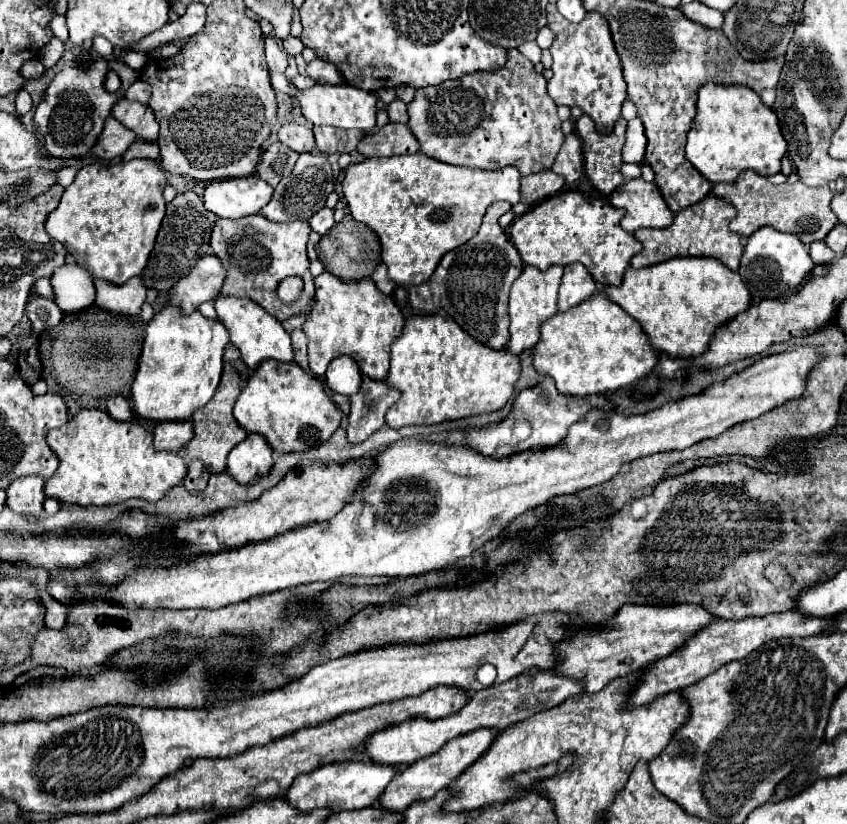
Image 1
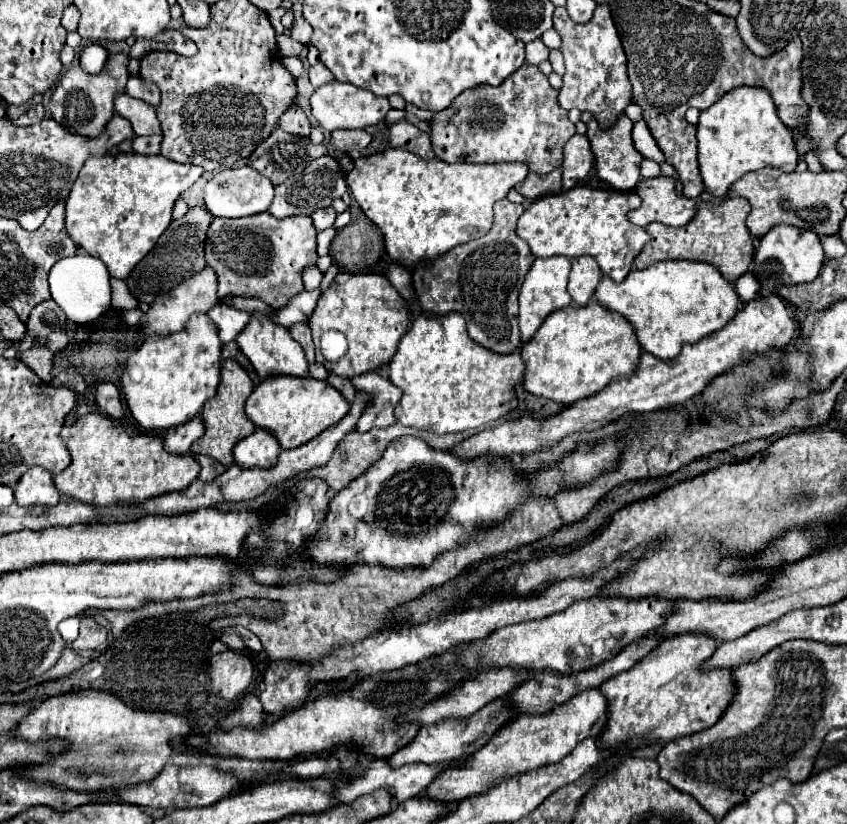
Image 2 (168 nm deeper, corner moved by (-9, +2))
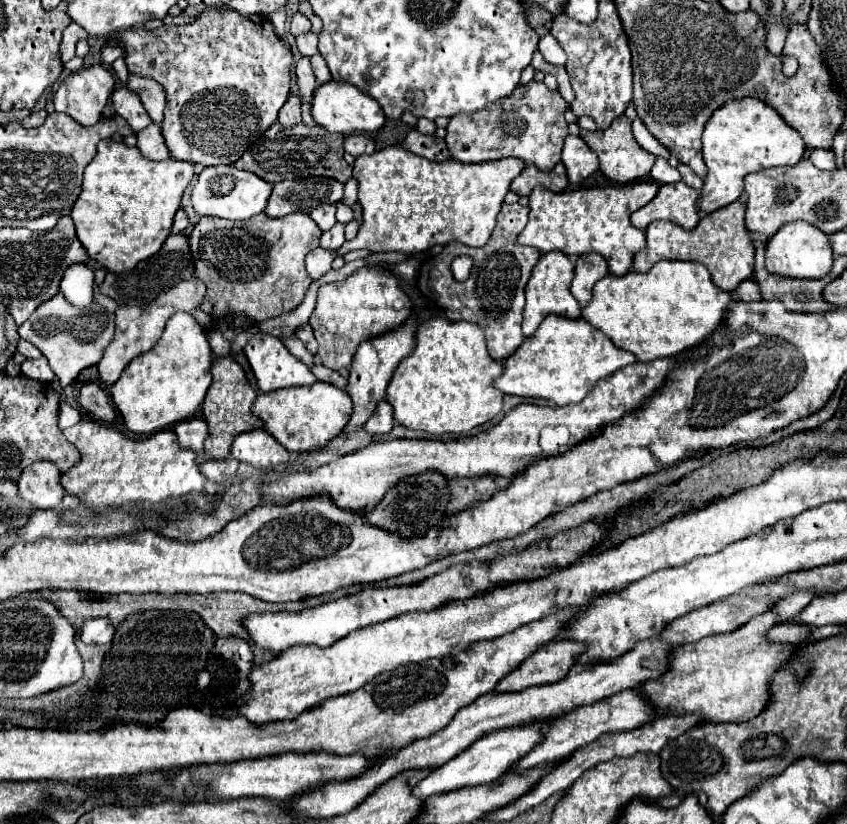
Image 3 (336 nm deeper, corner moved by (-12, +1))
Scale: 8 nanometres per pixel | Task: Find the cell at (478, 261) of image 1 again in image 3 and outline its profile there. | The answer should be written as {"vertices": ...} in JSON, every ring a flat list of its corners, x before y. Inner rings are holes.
{"vertices":[[503,204,497,216,497,226,485,246,473,250,469,246,449,242,439,256,429,258,419,270,417,284,421,292,427,298,435,300,451,322,467,320,483,328,485,338,487,338,487,352,493,360,505,360,525,340,521,332,521,318,523,318,523,306,525,306,525,284,531,276,533,266,537,264,541,256,535,248,521,246,517,242,517,234,525,228,529,212,529,207,521,206,521,204],[463,254,471,256,475,264,473,264,471,276,465,282,457,282,451,274,451,262,453,258,463,256]]}

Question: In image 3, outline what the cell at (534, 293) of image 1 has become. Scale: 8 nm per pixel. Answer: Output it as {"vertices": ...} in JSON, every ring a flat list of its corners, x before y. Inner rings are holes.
{"vertices":[[549,252,549,254,543,254,539,258,539,262,533,268,533,274,527,282,527,288,525,288,527,304,525,304,525,310,523,310,521,324,525,336,531,336,547,314,559,314,559,316,565,316,565,318,581,318,581,306,569,290,573,274,575,274,575,262,561,252]]}

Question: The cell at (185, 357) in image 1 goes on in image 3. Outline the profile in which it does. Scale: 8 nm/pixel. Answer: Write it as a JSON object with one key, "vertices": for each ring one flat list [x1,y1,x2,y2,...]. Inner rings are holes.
{"vertices":[[177,312,165,324,159,342,145,354,139,354,123,370,121,378,109,388,111,400,129,432,151,434,177,422,193,418,211,384,211,348,207,332,187,312]]}

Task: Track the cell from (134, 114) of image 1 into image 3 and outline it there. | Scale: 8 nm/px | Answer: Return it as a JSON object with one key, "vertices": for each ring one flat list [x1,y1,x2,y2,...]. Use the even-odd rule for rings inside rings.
{"vertices":[[121,86,121,88,117,88,117,90,113,92,111,104,113,104,113,110,115,110,119,116,123,116,135,132,141,132,145,126,151,124,149,114,147,114,147,110,143,108,139,96,133,94,127,86]]}

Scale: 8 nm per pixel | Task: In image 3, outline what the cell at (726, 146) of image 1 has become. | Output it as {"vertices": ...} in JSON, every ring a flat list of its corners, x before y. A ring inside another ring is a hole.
{"vertices":[[757,98,727,102,711,116,703,132,703,162,707,166,707,176,701,190,699,210,709,214,735,202,743,192,743,178,747,174,759,172,759,168,793,166,801,160,803,152,805,144,797,130,789,128,765,102]]}

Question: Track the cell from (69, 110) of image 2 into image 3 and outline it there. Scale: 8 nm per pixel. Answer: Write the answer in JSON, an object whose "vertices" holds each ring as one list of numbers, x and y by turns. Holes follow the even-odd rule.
{"vertices":[[99,64,83,68,63,80,55,92,55,110,69,114,83,126,93,126,99,122,113,90,115,78,109,68]]}

